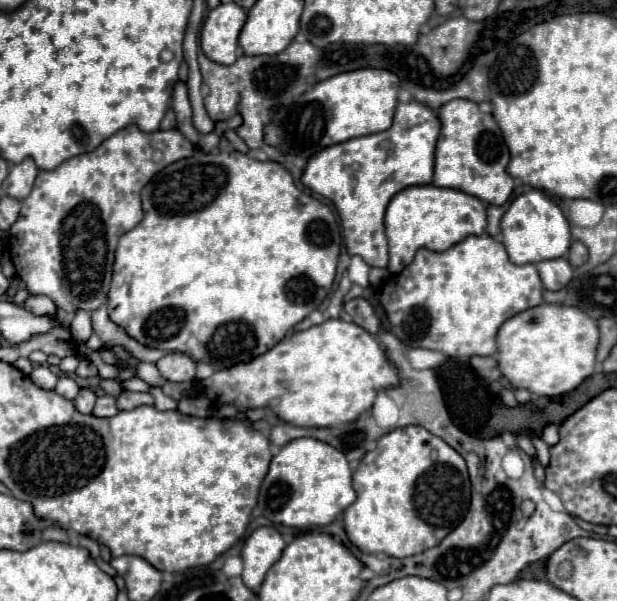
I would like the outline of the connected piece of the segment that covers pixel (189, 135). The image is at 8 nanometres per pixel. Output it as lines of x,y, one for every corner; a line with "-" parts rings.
179,80
175,84
175,90
173,90
173,110
175,110
175,116
177,116
177,128
183,132
183,136
187,140
191,140
193,144
197,144
199,132
191,124
189,90
187,90
187,82
183,82
183,80

